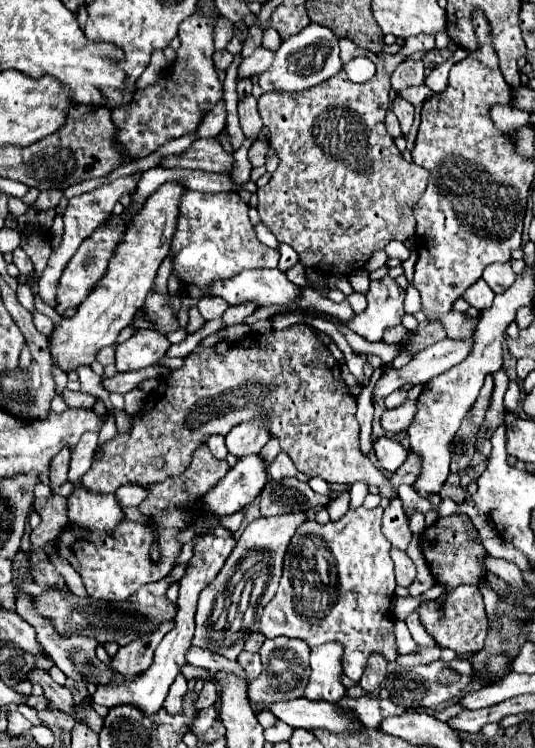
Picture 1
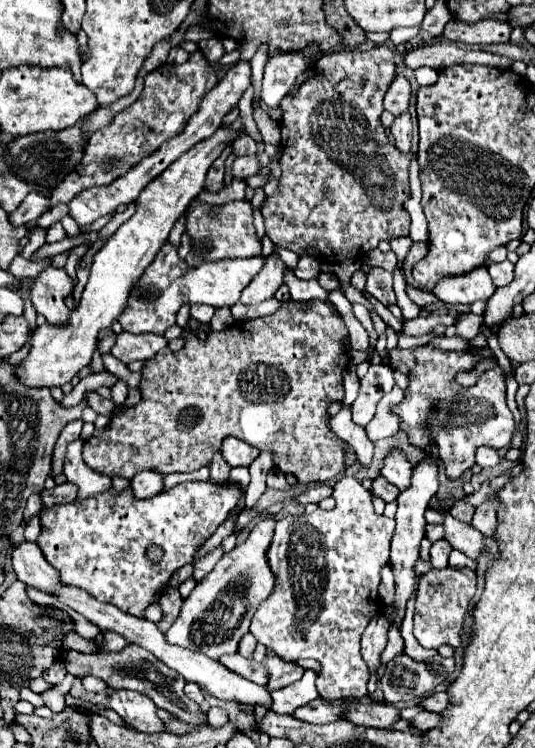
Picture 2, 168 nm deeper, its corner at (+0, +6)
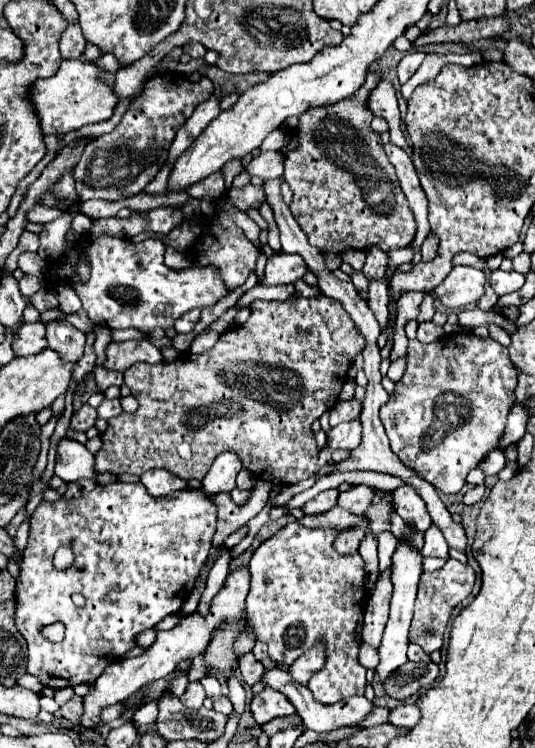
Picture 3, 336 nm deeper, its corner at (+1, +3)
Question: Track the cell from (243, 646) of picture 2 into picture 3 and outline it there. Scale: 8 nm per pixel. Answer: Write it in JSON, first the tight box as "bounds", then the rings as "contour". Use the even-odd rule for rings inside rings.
{"bounds":[238,654,264,686],"contour":[[[246,654],[246,658],[240,660],[238,668],[242,672],[242,684],[246,686],[254,686],[264,674],[264,666],[254,658],[254,654]]]}

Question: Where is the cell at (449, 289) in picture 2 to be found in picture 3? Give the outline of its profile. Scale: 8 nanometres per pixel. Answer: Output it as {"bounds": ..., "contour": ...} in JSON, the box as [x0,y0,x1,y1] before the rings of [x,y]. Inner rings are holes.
{"bounds":[434,266,484,310],"contour":[[[454,266],[448,278],[434,292],[446,308],[462,310],[476,304],[484,294],[484,274],[478,268]]]}

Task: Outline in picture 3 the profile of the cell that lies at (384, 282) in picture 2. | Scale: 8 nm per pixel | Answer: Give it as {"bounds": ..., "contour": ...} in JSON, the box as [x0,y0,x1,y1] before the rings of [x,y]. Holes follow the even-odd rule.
{"bounds":[364,246,388,280],"contour":[[[378,246],[368,248],[366,252],[366,264],[364,264],[364,274],[368,280],[382,280],[386,266],[388,266],[388,254],[384,250],[380,250]]]}

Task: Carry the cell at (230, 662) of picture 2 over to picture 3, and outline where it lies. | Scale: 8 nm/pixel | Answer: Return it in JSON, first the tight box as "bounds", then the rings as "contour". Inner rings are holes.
{"bounds":[260,668,372,732],"contour":[[[276,668],[268,670],[268,672],[262,676],[260,682],[264,682],[266,686],[270,686],[270,688],[282,692],[282,694],[286,694],[286,698],[288,698],[288,700],[292,702],[292,706],[296,708],[296,714],[302,718],[304,726],[310,728],[310,730],[314,730],[314,732],[332,732],[332,730],[338,730],[338,728],[342,728],[342,726],[358,724],[358,722],[372,710],[372,704],[370,704],[364,696],[352,696],[352,698],[346,698],[346,700],[342,700],[342,702],[338,702],[338,704],[334,704],[334,706],[322,706],[320,702],[314,702],[312,694],[310,694],[310,690],[308,690],[306,686],[294,682],[288,672],[282,672],[282,670],[276,670]]]}

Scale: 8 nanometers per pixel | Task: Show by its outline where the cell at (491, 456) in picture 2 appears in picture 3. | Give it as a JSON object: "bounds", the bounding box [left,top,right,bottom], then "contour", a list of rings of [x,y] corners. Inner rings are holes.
{"bounds":[480,450,506,476],"contour":[[[492,450],[482,462],[480,462],[480,470],[486,474],[486,476],[496,476],[506,464],[506,458],[504,458],[504,452],[500,450]]]}

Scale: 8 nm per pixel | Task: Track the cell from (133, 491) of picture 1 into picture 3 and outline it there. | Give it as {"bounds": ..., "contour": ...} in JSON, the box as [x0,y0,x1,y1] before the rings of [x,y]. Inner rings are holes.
{"bounds":[140,470,188,496],"contour":[[[150,470],[150,472],[142,474],[140,480],[146,486],[148,494],[152,494],[152,496],[166,496],[170,492],[188,488],[188,482],[186,480],[174,476],[168,470]]]}

